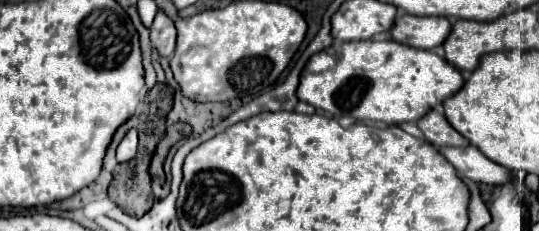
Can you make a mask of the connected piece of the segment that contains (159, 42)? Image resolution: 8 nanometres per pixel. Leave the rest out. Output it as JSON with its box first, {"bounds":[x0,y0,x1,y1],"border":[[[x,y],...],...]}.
{"bounds":[150,18,176,56],"border":[[[154,18],[150,26],[152,46],[160,52],[160,56],[172,56],[176,46],[176,28],[172,28],[170,18]]]}

